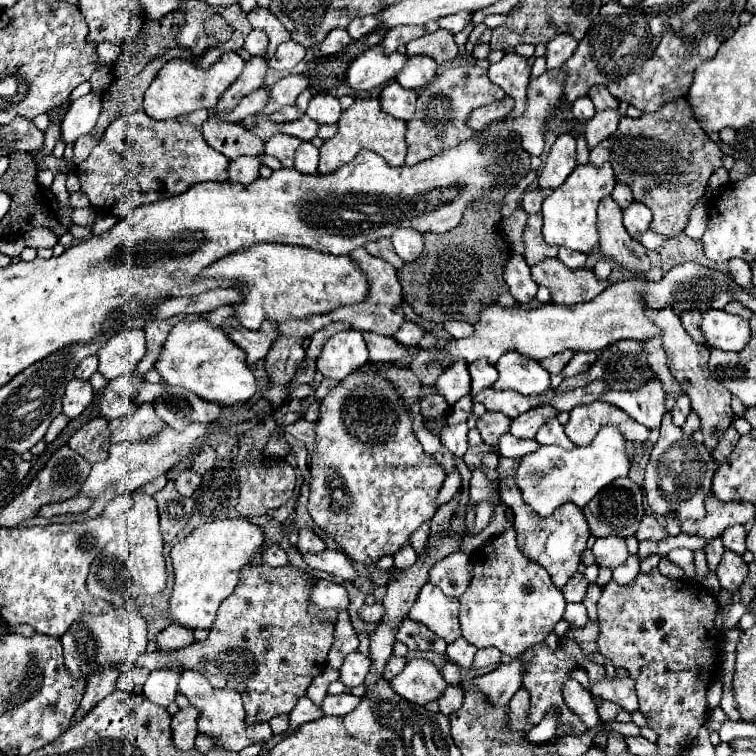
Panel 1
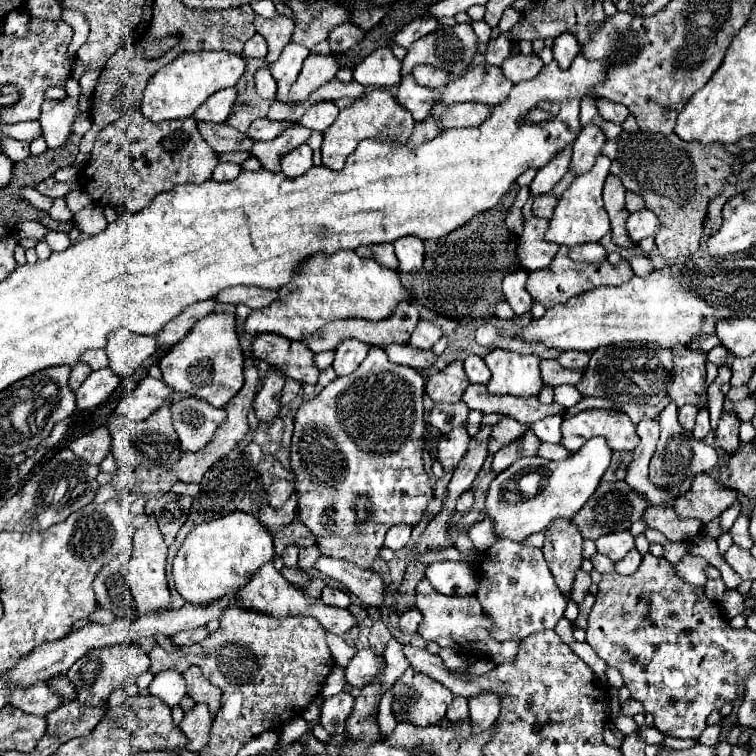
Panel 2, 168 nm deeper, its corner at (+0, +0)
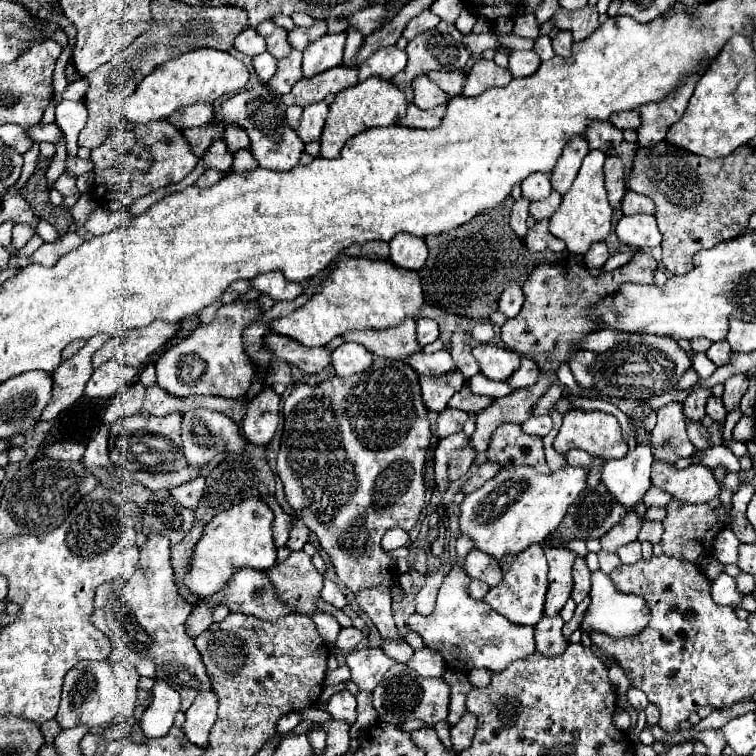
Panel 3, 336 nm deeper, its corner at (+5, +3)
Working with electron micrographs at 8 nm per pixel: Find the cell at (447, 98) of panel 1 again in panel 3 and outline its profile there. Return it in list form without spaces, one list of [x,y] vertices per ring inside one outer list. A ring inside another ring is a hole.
[[[479,60],[467,72],[467,80],[465,80],[461,94],[479,96],[481,92],[485,92],[489,88],[507,86],[511,80],[513,80],[513,76],[507,68],[499,68],[493,60]]]

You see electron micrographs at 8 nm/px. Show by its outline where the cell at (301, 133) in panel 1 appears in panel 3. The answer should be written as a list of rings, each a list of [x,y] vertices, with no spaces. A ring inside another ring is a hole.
[[[233,124],[225,128],[225,142],[231,152],[237,152],[251,144],[251,140],[247,138],[247,132],[241,126],[233,126]]]

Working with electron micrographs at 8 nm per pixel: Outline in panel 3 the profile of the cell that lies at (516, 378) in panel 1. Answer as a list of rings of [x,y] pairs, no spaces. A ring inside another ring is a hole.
[[[477,344],[473,348],[473,356],[477,358],[481,372],[487,378],[499,380],[499,382],[505,382],[519,368],[519,362],[521,362],[517,352],[495,344]]]

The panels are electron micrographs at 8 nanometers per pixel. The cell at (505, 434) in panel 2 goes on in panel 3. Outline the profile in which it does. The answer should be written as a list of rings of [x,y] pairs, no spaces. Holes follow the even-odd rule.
[[[501,424],[499,430],[493,432],[487,458],[499,462],[501,468],[523,464],[535,466],[539,472],[549,472],[541,438],[523,434],[519,424]]]

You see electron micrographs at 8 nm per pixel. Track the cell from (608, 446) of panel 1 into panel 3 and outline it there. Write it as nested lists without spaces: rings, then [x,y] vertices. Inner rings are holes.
[[[533,466],[503,468],[479,490],[465,496],[461,504],[461,532],[475,540],[475,548],[501,560],[505,554],[517,554],[545,538],[561,524],[567,508],[579,492],[587,488],[589,470],[583,466],[565,466],[549,474],[537,472]]]

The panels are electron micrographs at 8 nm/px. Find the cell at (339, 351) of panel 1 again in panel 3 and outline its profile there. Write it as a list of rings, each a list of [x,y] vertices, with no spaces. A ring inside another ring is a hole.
[[[343,342],[331,354],[331,366],[335,368],[337,376],[351,376],[371,366],[373,354],[355,342]]]

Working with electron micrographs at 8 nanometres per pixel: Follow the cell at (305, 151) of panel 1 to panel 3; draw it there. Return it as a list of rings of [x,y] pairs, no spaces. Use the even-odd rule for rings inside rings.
[[[255,84],[251,90],[243,90],[243,92],[231,96],[229,100],[225,100],[221,118],[223,118],[223,124],[237,124],[247,130],[247,134],[251,138],[251,152],[259,160],[261,168],[285,172],[299,164],[299,158],[305,148],[301,138],[287,126],[285,118],[281,122],[281,116],[285,110],[287,110],[287,106],[283,106],[281,96],[271,94],[271,90],[267,90],[267,86]]]

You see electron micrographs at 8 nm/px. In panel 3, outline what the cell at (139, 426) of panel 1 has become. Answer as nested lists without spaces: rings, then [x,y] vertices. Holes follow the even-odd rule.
[[[133,414],[129,418],[119,420],[109,432],[109,456],[113,462],[131,472],[181,470],[181,466],[187,466],[187,460],[181,450],[181,414],[167,414],[167,416]]]

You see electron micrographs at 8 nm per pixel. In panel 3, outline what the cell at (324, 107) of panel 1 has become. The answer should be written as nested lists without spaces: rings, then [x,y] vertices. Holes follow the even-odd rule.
[[[319,102],[319,104],[311,104],[307,108],[303,108],[303,116],[301,116],[301,122],[299,122],[299,138],[303,142],[311,142],[311,140],[319,140],[321,132],[323,132],[323,124],[325,124],[325,118],[327,118],[327,104],[325,102]]]

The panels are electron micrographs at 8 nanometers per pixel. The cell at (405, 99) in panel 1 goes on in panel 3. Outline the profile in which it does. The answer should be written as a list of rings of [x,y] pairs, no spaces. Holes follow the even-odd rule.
[[[417,76],[411,82],[411,88],[413,88],[413,104],[423,110],[429,110],[433,106],[447,102],[447,94],[439,90],[427,76]]]

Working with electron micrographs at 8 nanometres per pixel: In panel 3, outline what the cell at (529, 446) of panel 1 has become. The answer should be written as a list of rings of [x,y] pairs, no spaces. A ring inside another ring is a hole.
[[[577,448],[565,452],[565,460],[567,460],[571,466],[587,466],[589,470],[593,468],[593,456],[587,454],[587,452],[583,452],[583,450],[577,450]]]

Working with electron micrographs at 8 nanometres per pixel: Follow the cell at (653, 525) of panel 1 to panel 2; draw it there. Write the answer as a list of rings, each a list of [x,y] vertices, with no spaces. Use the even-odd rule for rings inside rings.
[[[670,505],[648,507],[644,513],[648,527],[658,529],[666,535],[668,541],[686,541],[702,533],[702,525],[696,519],[682,519]]]

